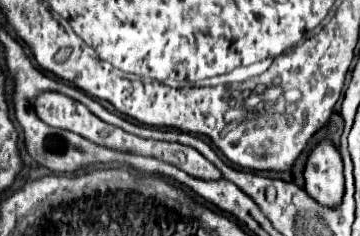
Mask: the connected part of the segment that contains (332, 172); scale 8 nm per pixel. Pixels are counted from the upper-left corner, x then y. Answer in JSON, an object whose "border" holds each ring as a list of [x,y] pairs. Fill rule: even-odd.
{"border":[[[319,140],[305,162],[305,190],[323,206],[337,206],[343,196],[343,162],[331,140]]]}

